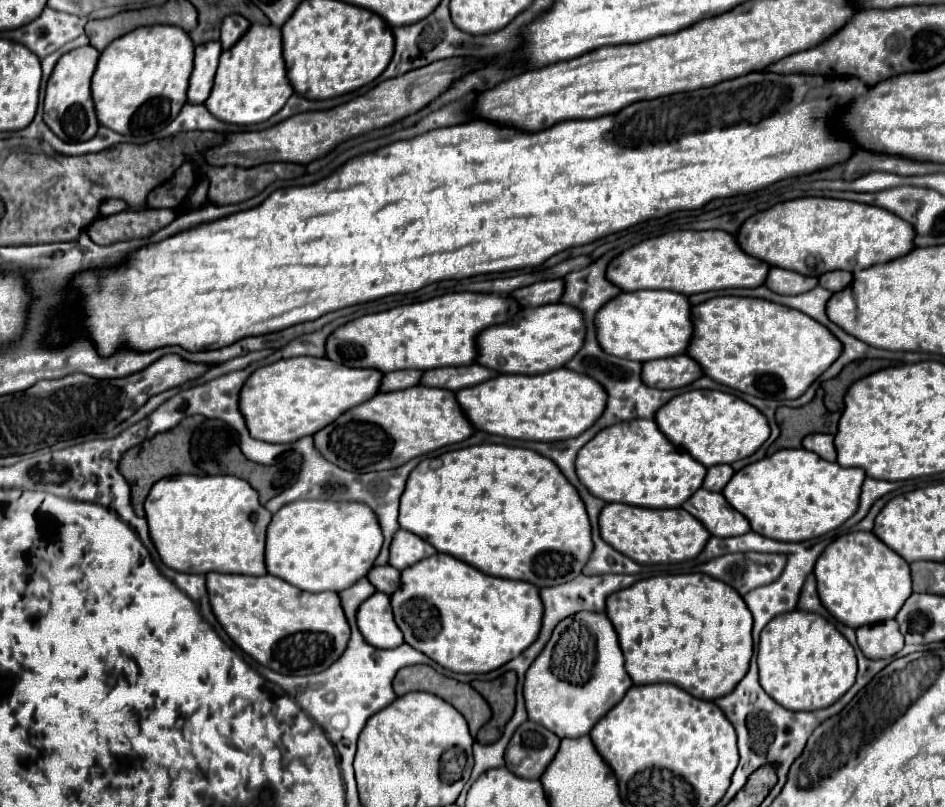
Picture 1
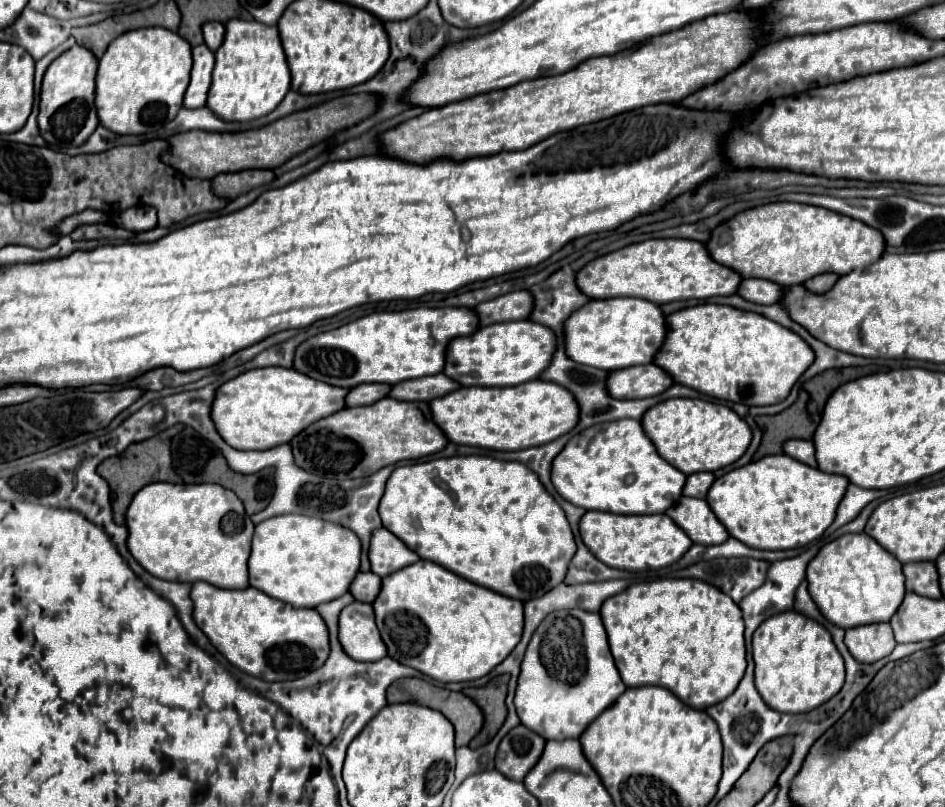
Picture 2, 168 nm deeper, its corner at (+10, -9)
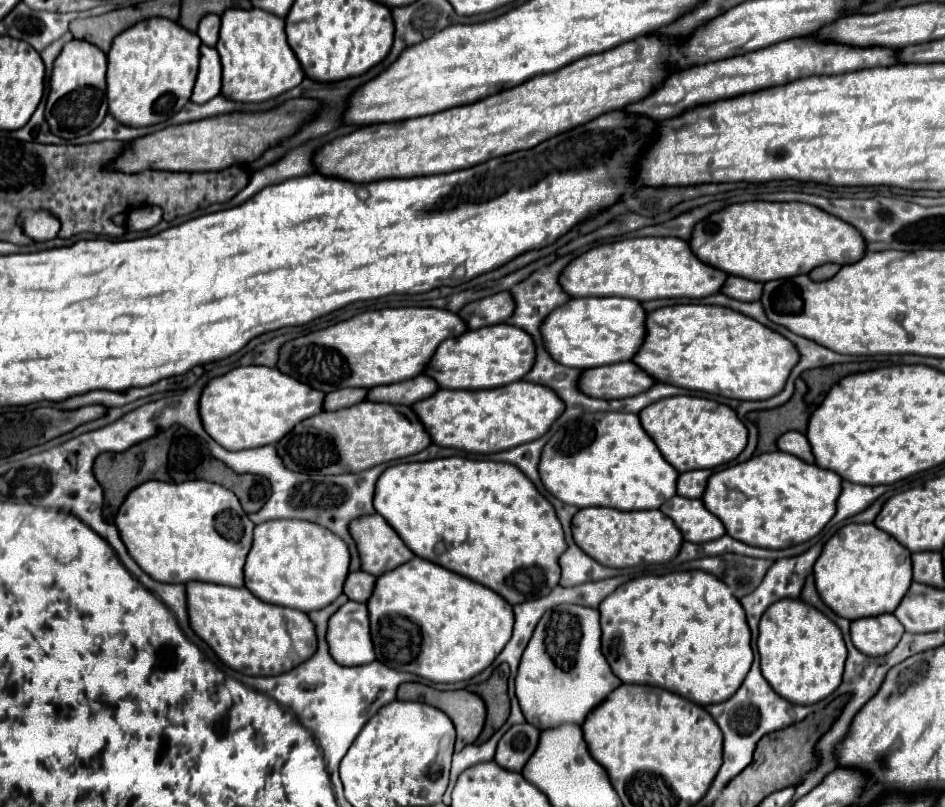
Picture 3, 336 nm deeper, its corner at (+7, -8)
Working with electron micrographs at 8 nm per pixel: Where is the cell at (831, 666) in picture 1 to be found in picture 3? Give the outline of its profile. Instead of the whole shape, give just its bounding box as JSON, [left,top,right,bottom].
[756,599,846,705]

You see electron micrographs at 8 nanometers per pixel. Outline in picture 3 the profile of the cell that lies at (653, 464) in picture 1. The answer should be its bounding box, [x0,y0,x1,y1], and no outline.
[540,413,678,511]

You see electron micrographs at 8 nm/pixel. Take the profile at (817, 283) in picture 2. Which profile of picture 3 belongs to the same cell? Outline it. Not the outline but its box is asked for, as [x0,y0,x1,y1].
[810,265,840,281]

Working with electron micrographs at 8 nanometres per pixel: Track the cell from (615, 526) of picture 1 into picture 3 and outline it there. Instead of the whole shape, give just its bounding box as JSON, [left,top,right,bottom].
[572,507,682,567]

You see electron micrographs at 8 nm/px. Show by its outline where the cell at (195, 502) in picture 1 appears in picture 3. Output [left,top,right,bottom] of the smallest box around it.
[116,481,254,585]

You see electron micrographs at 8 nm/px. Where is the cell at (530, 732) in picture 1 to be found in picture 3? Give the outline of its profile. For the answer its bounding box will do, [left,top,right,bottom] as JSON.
[494,723,540,771]

